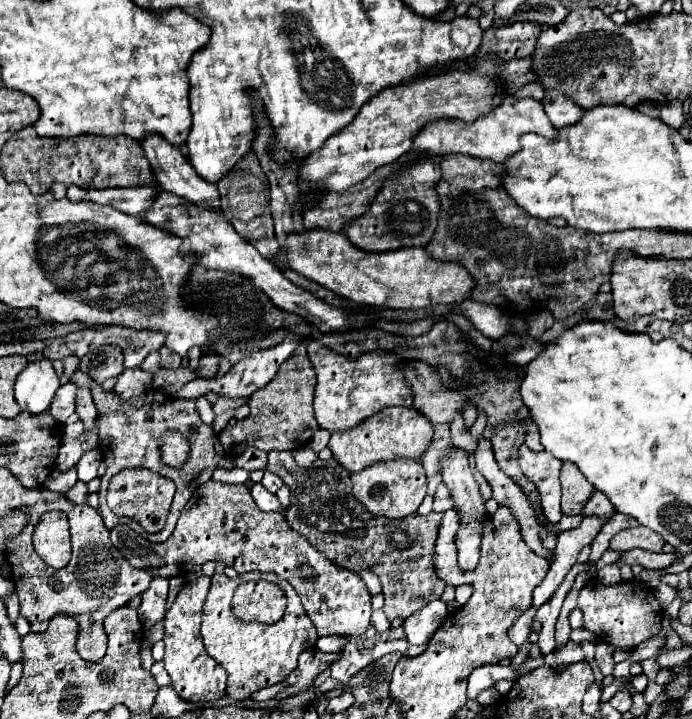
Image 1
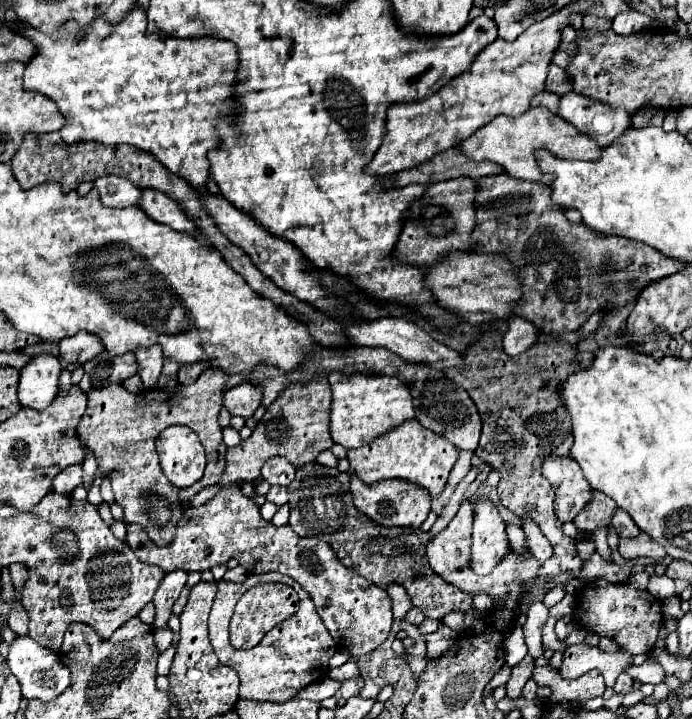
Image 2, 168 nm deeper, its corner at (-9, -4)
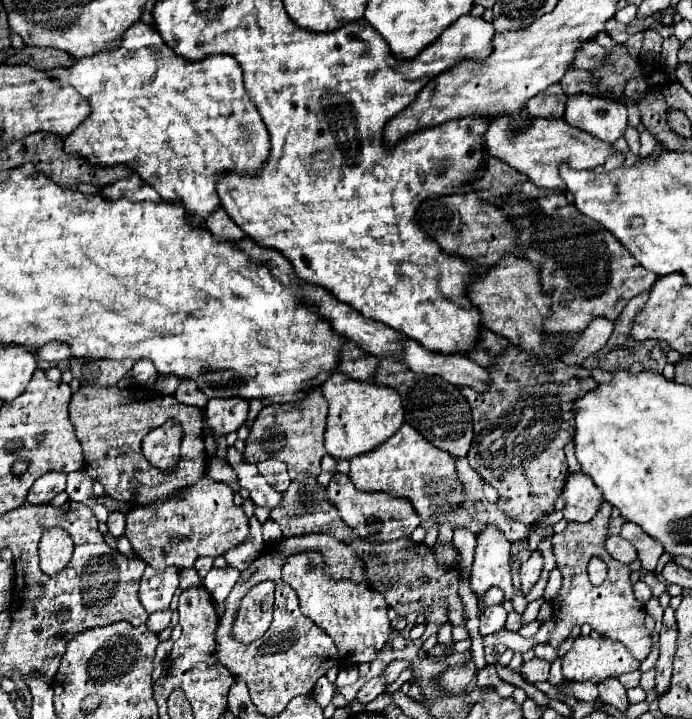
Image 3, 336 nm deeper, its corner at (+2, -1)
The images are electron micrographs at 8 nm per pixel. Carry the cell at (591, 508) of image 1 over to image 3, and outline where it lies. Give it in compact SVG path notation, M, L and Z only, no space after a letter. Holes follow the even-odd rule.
M624 523L620 535L622 535L624 539L628 539L628 541L638 549L638 559L640 559L642 567L644 567L646 571L652 571L652 573L654 573L656 563L658 563L660 555L664 553L664 547L662 547L656 539L648 537L648 535L646 535L638 525L634 525L634 523Z

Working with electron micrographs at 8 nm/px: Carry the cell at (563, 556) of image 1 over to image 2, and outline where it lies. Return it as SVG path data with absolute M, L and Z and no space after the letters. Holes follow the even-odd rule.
M557 584L557 586L553 586L553 588L547 592L547 596L543 598L543 604L545 604L547 608L551 608L551 606L555 606L563 596L565 596L565 586L563 586L563 584Z

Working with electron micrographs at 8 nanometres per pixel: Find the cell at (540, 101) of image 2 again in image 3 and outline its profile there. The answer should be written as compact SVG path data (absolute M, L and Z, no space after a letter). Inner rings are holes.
M550 85L546 91L538 93L528 101L528 111L532 117L562 117L566 109L568 95L562 91L562 85Z

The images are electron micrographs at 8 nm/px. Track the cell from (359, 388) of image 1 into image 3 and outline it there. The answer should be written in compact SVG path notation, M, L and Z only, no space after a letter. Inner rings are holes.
M334 373L322 385L322 395L330 405L324 445L328 455L334 459L350 461L350 457L358 457L368 453L370 449L376 449L378 445L388 441L404 423L400 395L390 387L360 383L346 377L344 373Z

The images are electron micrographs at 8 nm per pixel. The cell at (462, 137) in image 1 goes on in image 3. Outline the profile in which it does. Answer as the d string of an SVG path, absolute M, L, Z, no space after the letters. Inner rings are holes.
M496 117L490 121L490 127L484 135L486 153L490 157L502 159L512 169L526 175L534 185L544 189L562 189L562 193L566 193L566 185L558 173L562 163L568 163L572 169L596 169L598 165L604 165L606 157L616 153L612 143L600 141L586 131L574 129L564 119L532 119L530 129L518 131L514 135L510 135L508 129L508 117Z

